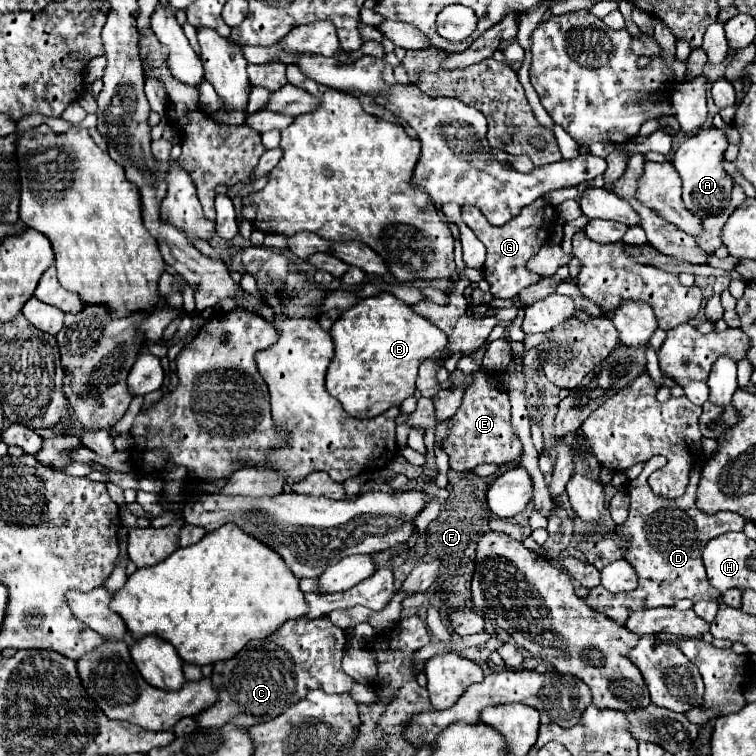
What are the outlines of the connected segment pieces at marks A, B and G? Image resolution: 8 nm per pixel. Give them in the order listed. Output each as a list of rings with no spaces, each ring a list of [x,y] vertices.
[[[701,130],[695,136],[689,136],[675,152],[673,156],[673,166],[679,172],[683,180],[683,202],[685,208],[697,216],[699,220],[705,220],[707,216],[717,216],[723,214],[725,208],[729,208],[731,202],[731,188],[733,180],[731,176],[723,170],[721,160],[723,152],[727,148],[727,138],[721,130]]]
[[[389,292],[357,300],[335,320],[335,324],[331,326],[331,338],[335,344],[335,356],[329,364],[325,386],[327,392],[343,404],[347,414],[357,418],[373,418],[391,406],[401,406],[401,402],[415,392],[419,364],[427,358],[437,358],[449,342],[443,330],[439,330],[433,322],[417,314],[413,306],[405,304]]]
[[[543,198],[535,200],[533,204],[525,206],[519,216],[511,218],[503,226],[491,226],[483,218],[483,214],[479,214],[479,210],[475,210],[473,206],[463,206],[463,222],[475,232],[475,236],[487,248],[487,260],[485,260],[485,266],[483,266],[483,276],[491,286],[489,292],[495,298],[515,298],[519,294],[519,290],[523,290],[529,284],[539,280],[539,276],[535,272],[529,272],[525,268],[525,262],[533,254],[537,254],[539,248],[553,236],[557,214],[555,214],[555,208],[549,202],[545,202]]]

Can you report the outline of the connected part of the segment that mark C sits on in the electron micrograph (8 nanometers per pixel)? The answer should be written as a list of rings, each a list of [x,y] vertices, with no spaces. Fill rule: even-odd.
[[[327,616],[311,622],[305,622],[303,618],[285,622],[269,638],[253,640],[231,660],[213,666],[211,680],[219,690],[219,700],[197,716],[199,726],[215,728],[223,726],[223,722],[235,722],[235,726],[251,728],[267,722],[267,718],[279,716],[283,710],[305,698],[309,690],[321,688],[329,694],[349,692],[355,680],[341,668],[345,646],[345,630],[337,628]]]

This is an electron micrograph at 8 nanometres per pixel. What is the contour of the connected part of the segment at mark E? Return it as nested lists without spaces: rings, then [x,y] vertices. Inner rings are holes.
[[[459,368],[449,374],[451,388],[463,388],[463,402],[453,418],[445,420],[449,434],[445,436],[441,448],[449,456],[449,466],[457,472],[473,470],[481,464],[507,464],[521,456],[521,442],[511,428],[511,406],[505,390],[495,388],[491,382],[497,378],[495,372],[477,370],[471,376],[465,376]],[[471,380],[467,386],[465,382]]]

